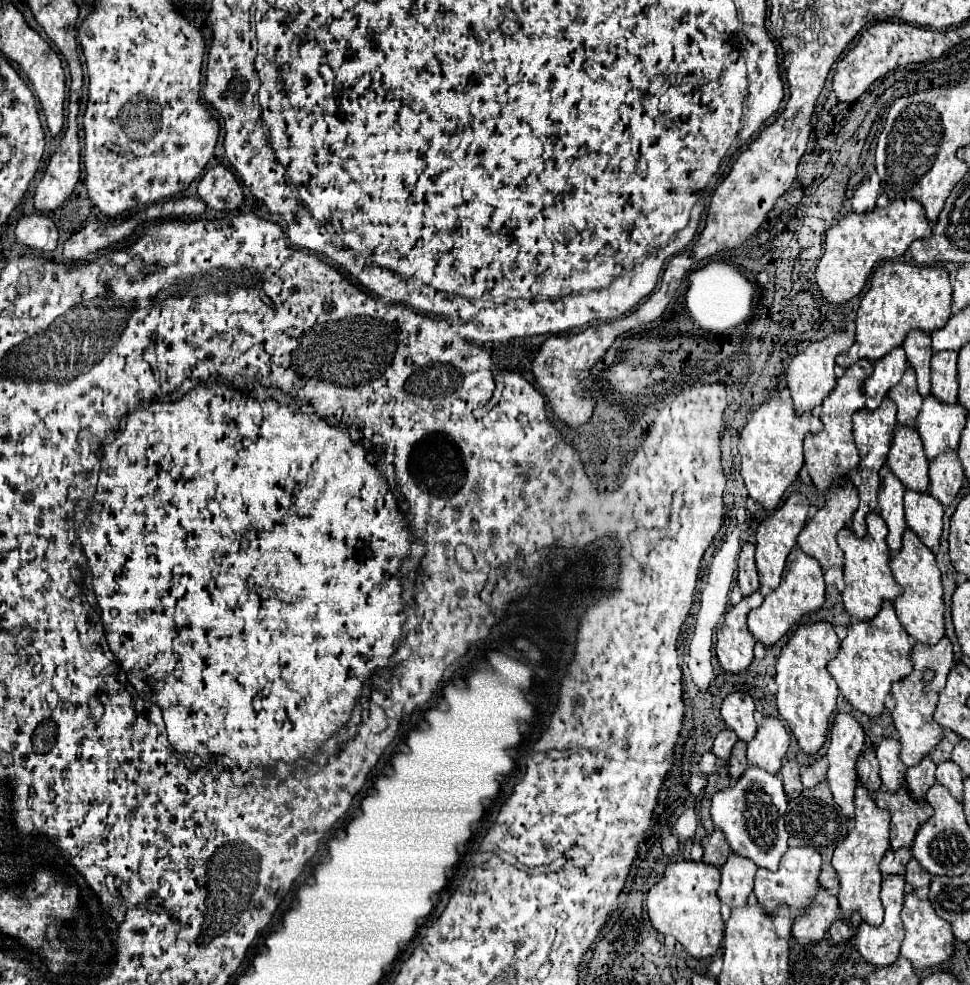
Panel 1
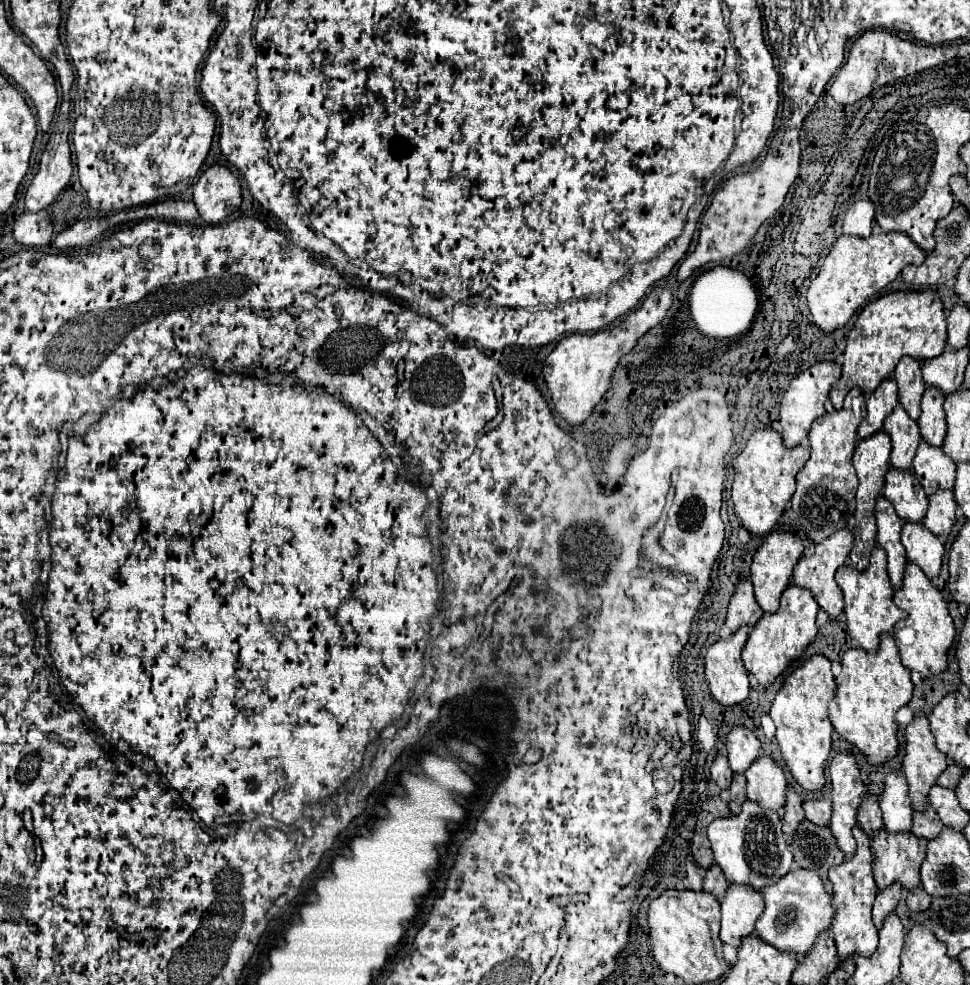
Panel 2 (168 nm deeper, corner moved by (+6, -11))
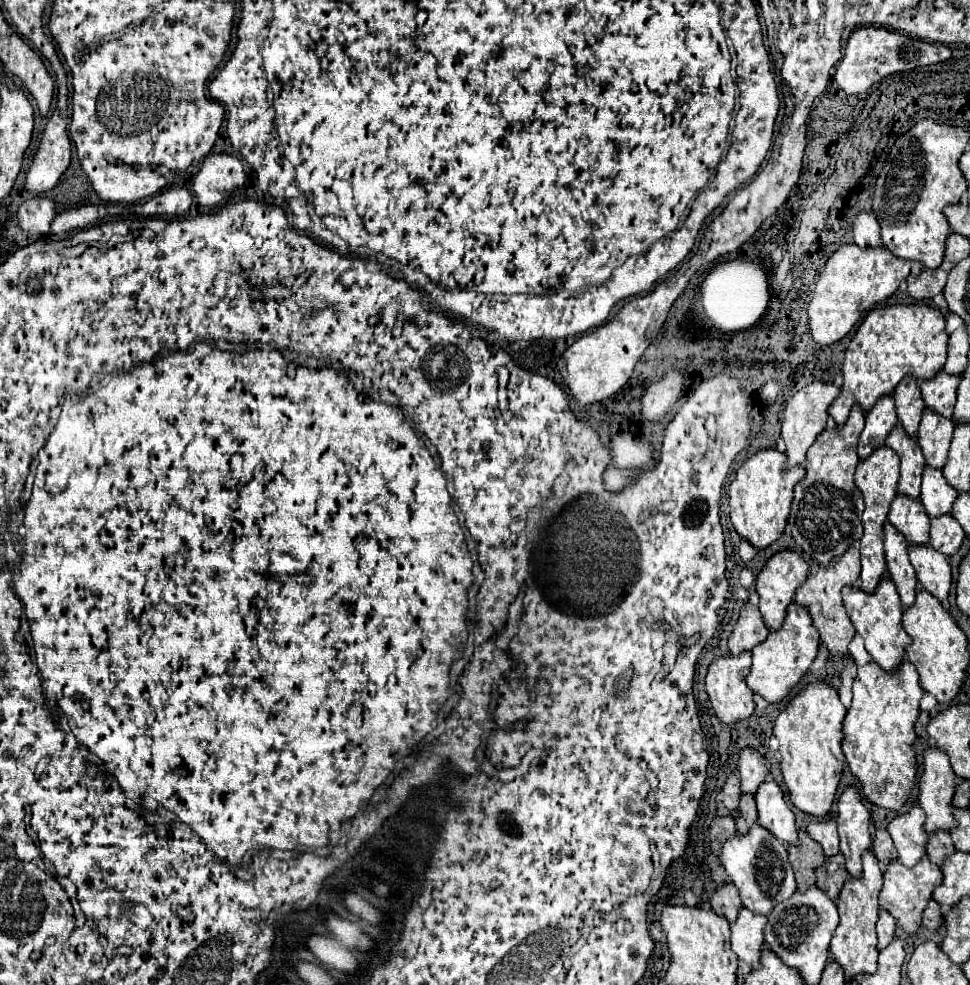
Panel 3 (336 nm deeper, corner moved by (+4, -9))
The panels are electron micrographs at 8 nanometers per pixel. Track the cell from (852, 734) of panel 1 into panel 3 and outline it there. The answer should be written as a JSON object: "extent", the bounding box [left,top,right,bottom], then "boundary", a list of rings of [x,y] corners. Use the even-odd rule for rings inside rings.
{"extent":[838,786,870,876],"boundary":[[[846,786],[838,798],[838,836],[840,836],[840,852],[846,858],[846,870],[852,876],[862,874],[860,856],[866,848],[870,848],[870,812],[862,804],[860,788]]]}

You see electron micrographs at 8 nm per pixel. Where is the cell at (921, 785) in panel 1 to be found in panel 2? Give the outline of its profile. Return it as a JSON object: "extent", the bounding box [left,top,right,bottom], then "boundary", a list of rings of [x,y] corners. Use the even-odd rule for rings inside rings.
{"extent":[912,804,942,840],"boundary":[[[930,804],[926,806],[926,812],[914,812],[914,824],[912,824],[912,834],[924,840],[934,840],[942,832],[942,822],[934,808]]]}

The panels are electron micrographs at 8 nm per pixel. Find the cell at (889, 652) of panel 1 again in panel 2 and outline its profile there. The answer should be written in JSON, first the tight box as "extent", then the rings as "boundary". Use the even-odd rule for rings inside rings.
{"extent":[830,634,914,766],"boundary":[[[882,634],[876,654],[864,652],[862,648],[846,650],[842,674],[836,678],[836,696],[830,702],[830,722],[834,730],[872,766],[882,766],[898,754],[896,712],[910,702],[914,692],[910,672],[902,666],[898,654],[896,642],[888,634]]]}

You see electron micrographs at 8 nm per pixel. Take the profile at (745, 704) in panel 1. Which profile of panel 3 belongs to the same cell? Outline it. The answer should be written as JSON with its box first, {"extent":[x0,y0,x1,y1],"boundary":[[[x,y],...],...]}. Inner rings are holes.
{"extent":[738,746,768,794],"boundary":[[[750,746],[742,748],[738,758],[738,774],[742,780],[742,792],[754,794],[754,790],[758,788],[758,782],[764,782],[768,776],[764,754],[760,754]]]}

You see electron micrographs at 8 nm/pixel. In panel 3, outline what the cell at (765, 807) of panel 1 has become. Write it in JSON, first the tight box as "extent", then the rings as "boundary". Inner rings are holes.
{"extent":[718,822,796,916],"boundary":[[[754,822],[746,834],[736,834],[728,838],[720,846],[718,860],[726,868],[728,878],[732,878],[732,882],[740,890],[742,904],[754,914],[768,916],[778,902],[784,902],[796,890],[794,872],[788,862],[786,846],[770,830],[760,826],[760,822]]]}

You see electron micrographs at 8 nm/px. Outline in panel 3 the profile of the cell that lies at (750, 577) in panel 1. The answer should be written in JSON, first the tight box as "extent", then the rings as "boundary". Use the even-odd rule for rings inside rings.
{"extent":[728,602,768,654],"boundary":[[[746,602],[728,638],[728,648],[732,654],[740,654],[744,650],[752,650],[758,642],[766,640],[766,636],[768,636],[768,628],[760,616],[758,606],[752,602]]]}

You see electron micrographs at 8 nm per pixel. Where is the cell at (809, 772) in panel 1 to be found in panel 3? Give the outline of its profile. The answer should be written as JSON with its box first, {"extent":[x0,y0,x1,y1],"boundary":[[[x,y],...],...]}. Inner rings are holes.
{"extent":[808,818,838,856],"boundary":[[[820,818],[818,822],[808,824],[808,834],[822,846],[826,856],[838,854],[838,832],[836,832],[836,820],[834,818]]]}

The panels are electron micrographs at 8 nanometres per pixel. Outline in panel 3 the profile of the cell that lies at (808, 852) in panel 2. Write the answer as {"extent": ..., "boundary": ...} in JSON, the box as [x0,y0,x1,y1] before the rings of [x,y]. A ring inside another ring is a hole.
{"extent":[816,854,850,900],"boundary":[[[842,854],[828,856],[824,860],[824,864],[816,868],[816,878],[818,878],[818,882],[816,882],[818,888],[822,888],[832,900],[836,900],[844,880],[850,878],[850,874],[844,868],[844,856]]]}

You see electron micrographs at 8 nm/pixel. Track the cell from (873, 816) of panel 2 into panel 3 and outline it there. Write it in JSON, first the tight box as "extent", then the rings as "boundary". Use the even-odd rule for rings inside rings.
{"extent":[872,828,896,862],"boundary":[[[874,828],[874,834],[872,834],[872,852],[876,854],[876,858],[880,862],[896,860],[896,850],[894,850],[892,838],[890,838],[890,834],[886,830]]]}

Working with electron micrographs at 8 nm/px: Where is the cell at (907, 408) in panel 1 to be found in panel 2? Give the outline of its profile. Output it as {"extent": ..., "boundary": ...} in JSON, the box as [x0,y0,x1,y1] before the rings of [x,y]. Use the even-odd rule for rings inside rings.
{"extent":[884,404,922,472],"boundary":[[[900,404],[884,420],[884,432],[892,440],[890,464],[902,472],[912,470],[912,458],[914,458],[922,438],[918,432],[918,424],[912,422],[912,418],[904,412],[904,408]]]}

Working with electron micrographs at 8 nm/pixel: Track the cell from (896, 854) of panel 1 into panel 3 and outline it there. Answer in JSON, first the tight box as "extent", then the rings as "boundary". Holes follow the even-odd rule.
{"extent":[876,910,898,950],"boundary":[[[880,910],[880,916],[878,916],[878,924],[876,924],[876,932],[878,932],[878,950],[886,948],[890,944],[890,940],[894,938],[894,930],[896,930],[898,922],[896,918],[886,912],[886,910]]]}

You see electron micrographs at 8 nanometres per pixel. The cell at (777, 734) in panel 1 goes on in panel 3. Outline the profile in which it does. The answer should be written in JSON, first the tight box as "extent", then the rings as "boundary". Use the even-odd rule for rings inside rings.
{"extent":[756,780,798,844],"boundary":[[[764,780],[756,790],[758,820],[770,832],[774,832],[784,844],[794,844],[798,840],[794,826],[794,812],[786,804],[784,792],[776,780]]]}

